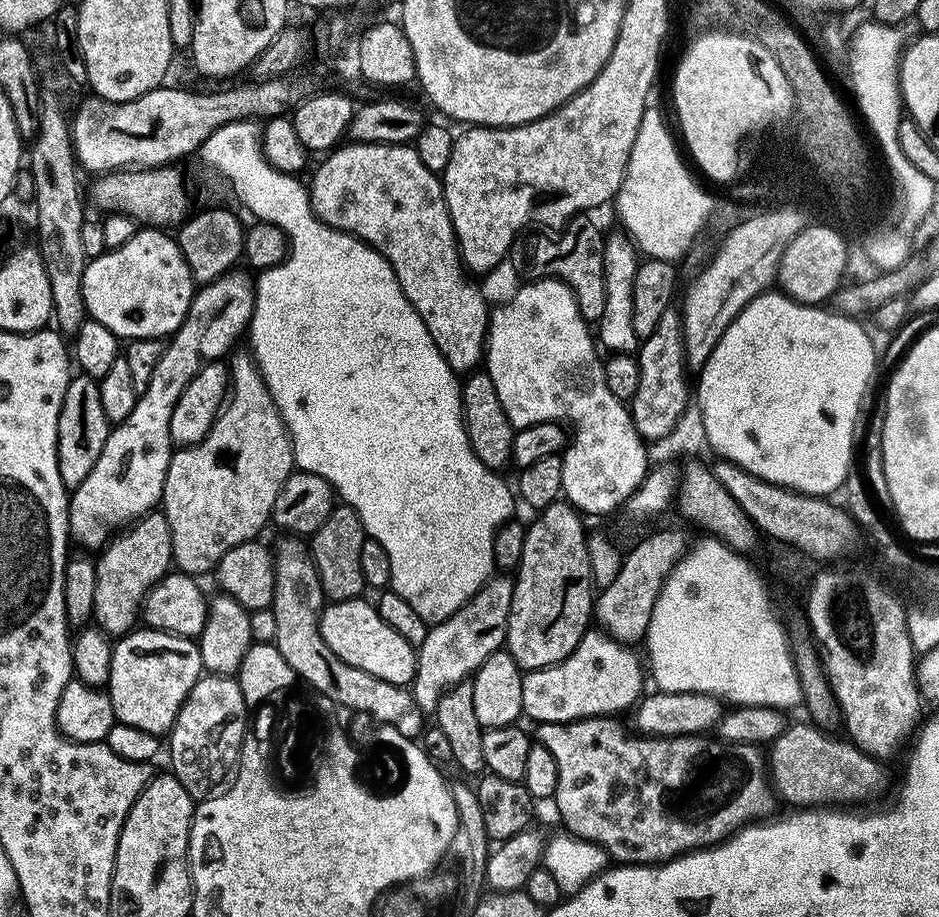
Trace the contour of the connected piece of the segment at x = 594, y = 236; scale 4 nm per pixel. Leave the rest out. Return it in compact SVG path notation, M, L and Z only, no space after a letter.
M581 214L572 217L563 228L549 231L547 234L521 234L512 243L510 264L525 281L555 278L576 295L581 314L589 322L598 322L602 318L602 309L606 307L606 286L604 285L604 242L600 228L592 221L593 217Z

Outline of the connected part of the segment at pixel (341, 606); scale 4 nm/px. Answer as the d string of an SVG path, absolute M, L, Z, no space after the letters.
M364 598L329 603L320 614L320 633L326 646L330 646L342 662L366 670L366 674L374 674L374 678L401 686L411 685L415 678L417 649L406 642L398 630L382 622L375 603L368 601L367 604Z

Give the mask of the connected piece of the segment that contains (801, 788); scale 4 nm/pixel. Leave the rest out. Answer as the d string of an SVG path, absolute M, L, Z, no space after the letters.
M792 722L771 742L766 752L766 772L781 801L789 800L792 806L836 806L848 802L844 800L868 800L883 790L883 763L847 739L836 738L811 722Z

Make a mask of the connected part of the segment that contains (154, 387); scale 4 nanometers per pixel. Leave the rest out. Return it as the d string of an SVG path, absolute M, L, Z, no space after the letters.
M229 270L214 282L195 289L190 310L182 326L173 332L165 343L162 358L158 358L158 366L154 366L154 374L146 390L137 395L134 410L130 410L128 417L109 431L106 446L102 446L102 455L98 457L98 462L94 462L94 470L90 470L86 482L71 489L68 502L68 531L71 539L75 543L77 540L84 547L81 549L103 549L113 533L148 515L163 501L166 470L170 466L170 458L174 451L170 438L170 414L174 414L174 406L182 390L191 382L194 374L201 372L207 364L223 361L237 347L236 339L239 336L243 337L252 323L256 301L254 280L251 275L247 276L249 275L247 271L244 271L245 273L240 271Z

